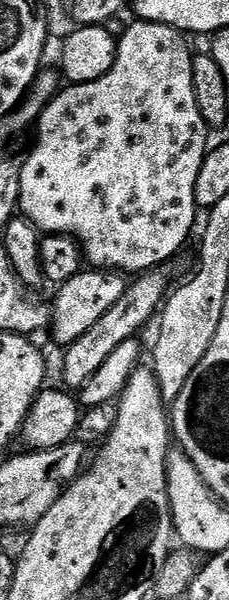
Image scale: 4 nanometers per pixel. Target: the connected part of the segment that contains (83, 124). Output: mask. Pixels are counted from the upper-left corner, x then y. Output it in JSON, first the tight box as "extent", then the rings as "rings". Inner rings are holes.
{"extent":[19,22,211,274],"rings":[[[133,22],[133,25],[126,30],[125,33],[120,33],[117,41],[117,57],[115,58],[115,66],[111,66],[111,70],[107,70],[107,74],[103,74],[103,78],[99,78],[95,82],[87,82],[86,84],[69,84],[62,87],[54,96],[52,102],[48,104],[41,111],[41,118],[35,125],[35,133],[37,132],[37,141],[33,144],[33,149],[30,150],[29,156],[24,157],[25,165],[22,168],[22,180],[21,180],[21,198],[19,212],[24,219],[30,220],[31,223],[37,227],[38,232],[42,234],[56,234],[59,236],[71,236],[78,244],[81,245],[81,254],[84,263],[93,270],[104,270],[105,272],[115,272],[118,274],[144,274],[150,270],[160,269],[161,264],[165,264],[185,243],[189,240],[189,235],[193,232],[193,223],[197,220],[199,215],[199,209],[195,202],[195,181],[199,178],[199,170],[203,166],[205,161],[205,154],[210,147],[211,141],[209,141],[209,132],[211,132],[210,125],[203,122],[203,114],[199,114],[199,102],[195,102],[195,86],[191,82],[191,66],[193,65],[194,53],[189,52],[189,48],[185,45],[186,37],[177,29],[167,26],[166,24],[151,24],[148,22]]]}

